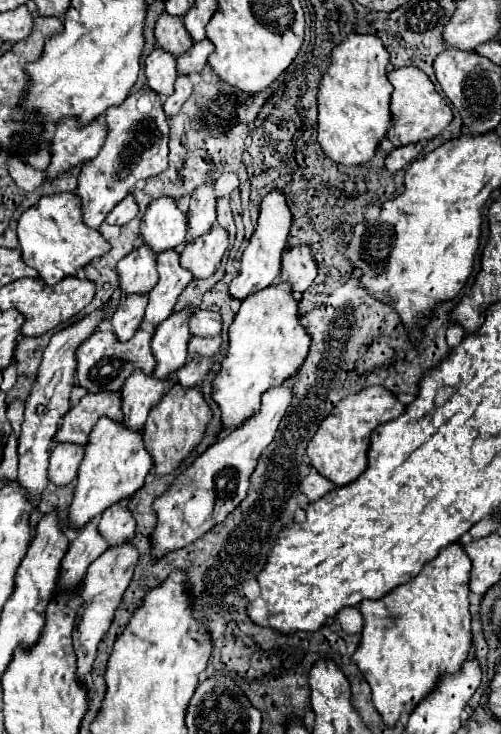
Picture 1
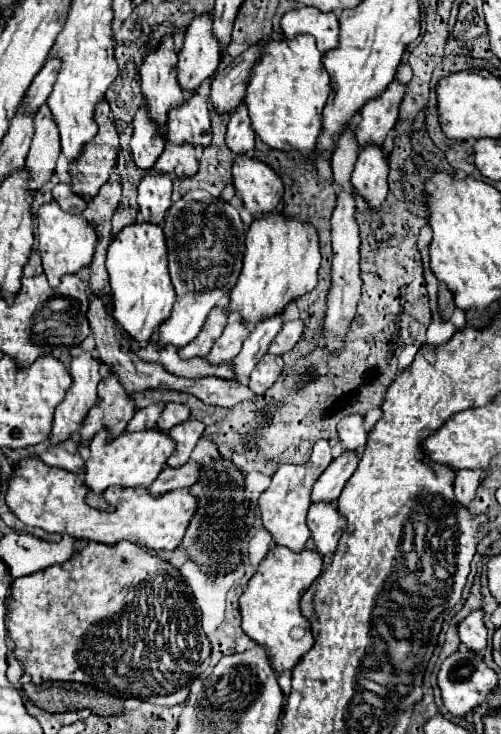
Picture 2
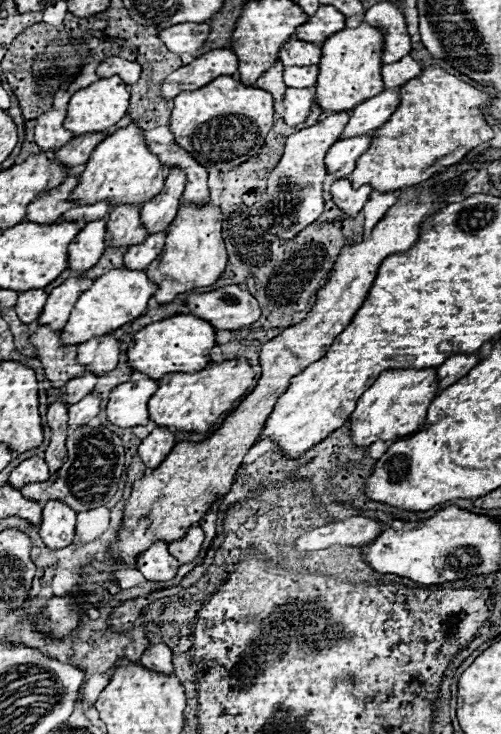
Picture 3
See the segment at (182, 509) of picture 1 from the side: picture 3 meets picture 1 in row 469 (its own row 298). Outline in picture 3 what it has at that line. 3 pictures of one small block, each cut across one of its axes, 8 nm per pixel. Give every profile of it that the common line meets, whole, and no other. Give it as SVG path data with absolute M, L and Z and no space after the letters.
M238 286L194 294L186 300L186 306L190 314L208 320L216 330L240 330L260 318L260 306L254 296Z

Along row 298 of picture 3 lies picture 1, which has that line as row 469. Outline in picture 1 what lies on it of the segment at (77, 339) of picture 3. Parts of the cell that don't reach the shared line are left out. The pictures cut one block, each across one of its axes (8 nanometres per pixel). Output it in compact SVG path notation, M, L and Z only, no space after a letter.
M106 416L96 422L90 438L84 446L84 458L78 468L74 498L68 510L68 526L78 530L98 518L112 504L122 502L142 488L144 478L152 466L152 458L144 448L142 432L128 430L120 422L112 422Z

